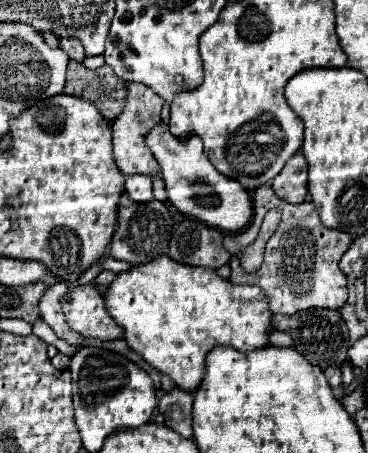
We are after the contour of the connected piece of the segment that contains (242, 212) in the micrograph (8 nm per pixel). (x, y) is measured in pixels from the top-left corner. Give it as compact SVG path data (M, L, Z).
M159 122L145 134L145 146L159 162L167 198L179 212L189 214L213 228L221 228L223 232L235 232L249 224L253 214L249 192L239 182L213 168L213 164L203 154L199 136L189 136L185 140L177 138L169 132L165 122Z

